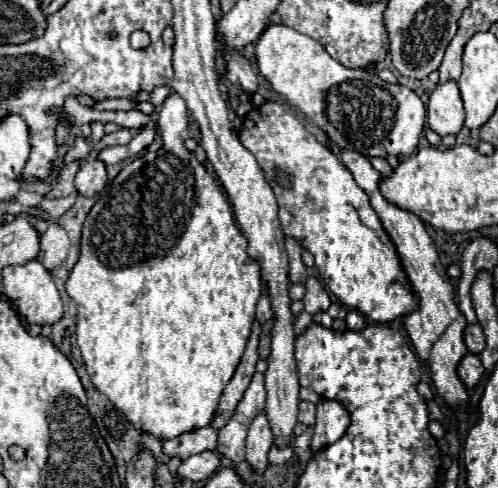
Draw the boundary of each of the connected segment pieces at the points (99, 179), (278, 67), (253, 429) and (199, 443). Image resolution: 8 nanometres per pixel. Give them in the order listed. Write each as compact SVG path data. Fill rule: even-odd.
M90 157L82 167L80 171L76 173L76 179L74 179L74 185L78 189L80 195L84 197L94 197L98 195L104 185L108 181L108 173L106 173L106 165L98 159L98 157Z
M272 23L260 35L256 59L272 89L306 113L342 149L356 149L366 157L408 157L416 151L426 111L412 89L400 83L390 85L372 71L340 65L318 41L286 25ZM328 99L330 107L338 109L338 115L328 115Z
M258 413L250 425L248 431L248 439L246 439L246 459L252 463L254 469L264 471L266 463L268 463L268 449L274 443L274 435L268 423L266 413Z
M210 425L204 429L196 429L192 433L184 433L180 437L168 439L164 443L164 455L178 457L178 459L188 459L190 455L202 453L202 451L214 451L216 449L216 441L218 441L218 433L216 429L212 429Z

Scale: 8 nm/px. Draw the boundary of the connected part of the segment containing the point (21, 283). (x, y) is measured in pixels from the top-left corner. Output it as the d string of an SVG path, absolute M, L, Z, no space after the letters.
M32 259L24 265L12 265L4 269L4 281L2 281L2 295L8 297L20 315L28 319L28 323L38 323L38 325L54 325L56 321L62 319L62 301L58 295L58 289L54 285L54 279L50 271L38 261Z

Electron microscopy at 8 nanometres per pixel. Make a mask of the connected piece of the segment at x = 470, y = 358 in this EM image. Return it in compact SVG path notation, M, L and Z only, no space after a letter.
M466 353L462 357L462 361L458 363L458 377L464 383L464 387L472 389L482 377L480 375L480 357L472 355L472 353Z

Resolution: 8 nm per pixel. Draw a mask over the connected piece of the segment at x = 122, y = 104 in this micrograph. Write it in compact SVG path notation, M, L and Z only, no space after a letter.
M106 99L106 101L98 101L92 105L92 109L112 109L112 111L128 111L130 107L134 107L136 103L132 103L130 99Z

